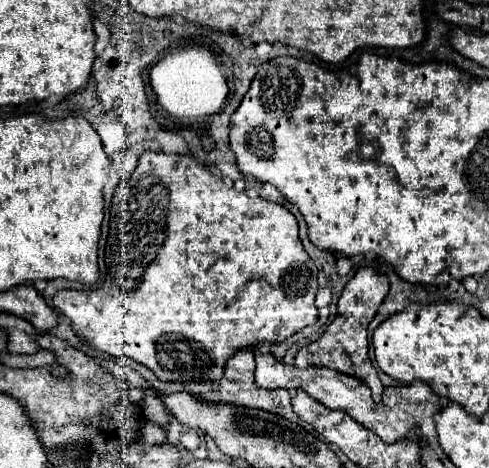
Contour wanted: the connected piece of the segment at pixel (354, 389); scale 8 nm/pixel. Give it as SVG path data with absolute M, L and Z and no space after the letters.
M251 347L251 349L255 353L255 361L257 361L257 369L255 369L255 385L257 387L263 387L263 389L279 389L279 387L281 389L303 389L309 397L313 397L321 405L325 405L329 409L345 411L357 423L361 423L363 427L377 433L385 443L395 443L401 437L413 437L415 435L413 427L419 425L421 433L423 433L423 439L429 445L435 445L437 439L435 439L433 413L441 409L441 399L433 393L433 389L429 389L427 383L413 381L409 385L385 387L383 401L375 403L371 399L369 387L365 387L363 381L357 379L357 377L349 377L349 375L337 373L329 367L315 367L315 365L299 369L295 365L281 363L273 353L261 353L255 347Z

